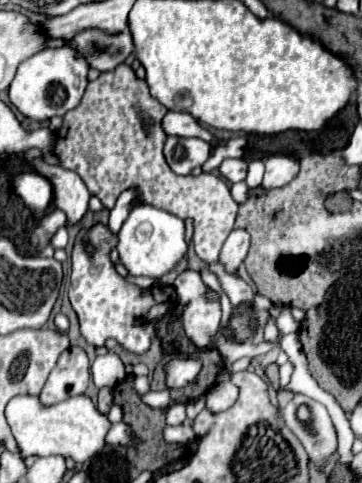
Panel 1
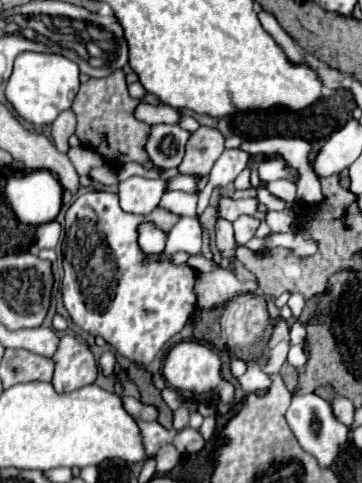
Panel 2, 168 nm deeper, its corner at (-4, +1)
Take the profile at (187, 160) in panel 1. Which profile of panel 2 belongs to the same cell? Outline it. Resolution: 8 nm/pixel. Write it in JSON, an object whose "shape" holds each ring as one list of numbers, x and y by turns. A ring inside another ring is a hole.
{"shape":[[150,125,144,151,154,167,178,167,184,157,184,145,190,133,178,125]]}

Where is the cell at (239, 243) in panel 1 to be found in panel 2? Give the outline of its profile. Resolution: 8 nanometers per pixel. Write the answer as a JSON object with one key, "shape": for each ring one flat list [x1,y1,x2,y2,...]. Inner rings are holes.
{"shape":[[240,215,240,219,234,221,234,235,236,235,236,243,244,245,248,239,254,237,256,229,260,225,260,219,252,217,252,215]]}

